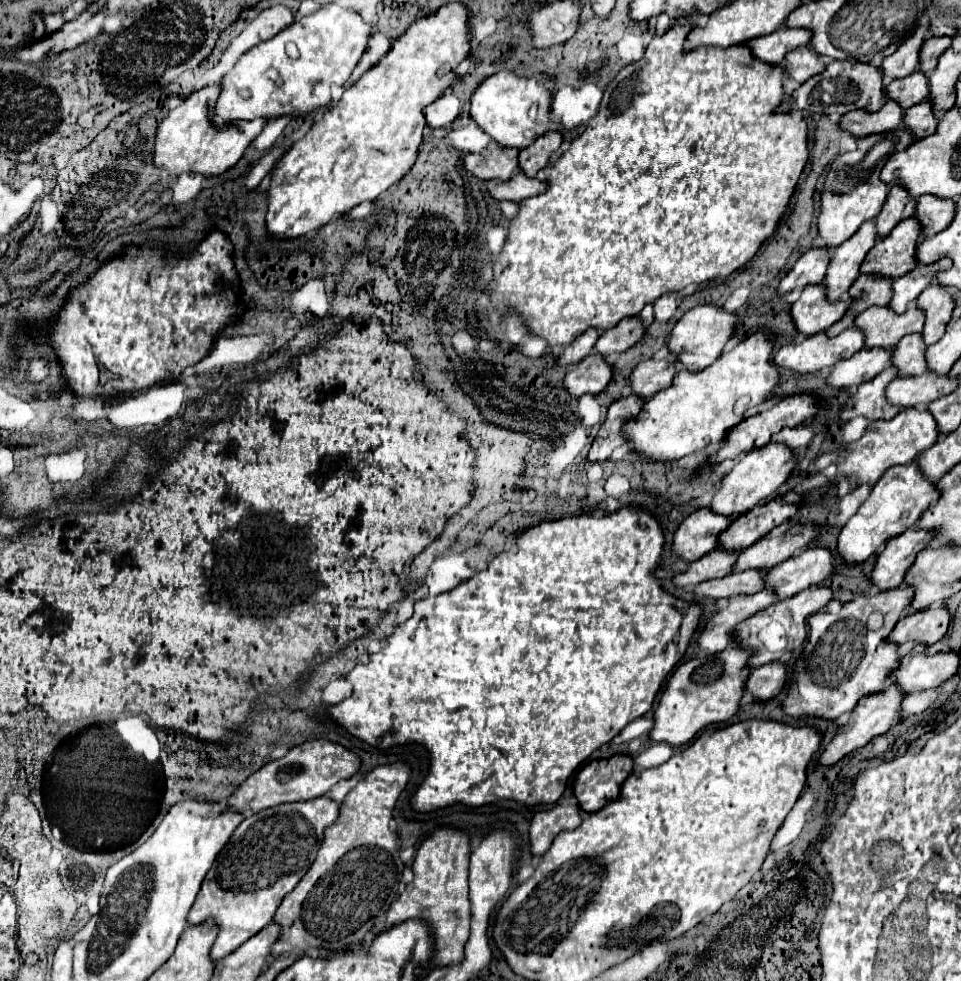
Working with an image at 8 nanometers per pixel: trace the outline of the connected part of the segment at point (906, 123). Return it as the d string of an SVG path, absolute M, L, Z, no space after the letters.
M925 100L925 102L915 104L913 108L905 110L905 116L903 116L903 128L909 130L909 132L913 134L915 140L921 140L921 138L933 134L935 128L937 128L937 118L933 116L931 102Z

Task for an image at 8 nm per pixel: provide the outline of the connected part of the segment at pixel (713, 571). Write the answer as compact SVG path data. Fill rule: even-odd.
M713 550L709 554L705 554L703 558L699 558L697 562L689 564L685 572L677 574L673 578L673 586L697 586L705 580L713 580L713 578L721 578L727 576L733 570L733 564L737 560L739 554L735 552L727 552L727 550Z

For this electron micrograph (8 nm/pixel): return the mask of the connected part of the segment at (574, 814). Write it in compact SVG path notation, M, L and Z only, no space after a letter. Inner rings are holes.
M557 804L549 810L541 810L533 816L529 828L529 852L531 856L543 854L553 838L563 830L573 830L581 824L581 810L577 804Z

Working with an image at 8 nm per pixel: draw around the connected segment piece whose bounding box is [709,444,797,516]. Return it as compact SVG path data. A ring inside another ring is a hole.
M767 444L763 448L757 448L749 454L745 454L731 472L727 472L721 480L721 486L717 494L713 496L709 510L721 516L741 516L749 512L751 508L757 506L761 498L771 496L773 492L779 490L779 486L789 478L793 466L795 466L795 456L785 444Z

